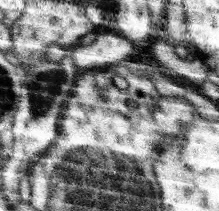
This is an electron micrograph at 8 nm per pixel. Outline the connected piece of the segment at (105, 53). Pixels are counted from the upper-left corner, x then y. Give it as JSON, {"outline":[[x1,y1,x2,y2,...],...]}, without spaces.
{"outline":[[113,28,99,33,97,39,88,46,77,45,72,52,80,71,86,71,100,65,117,65,134,53,135,45,135,42]]}

